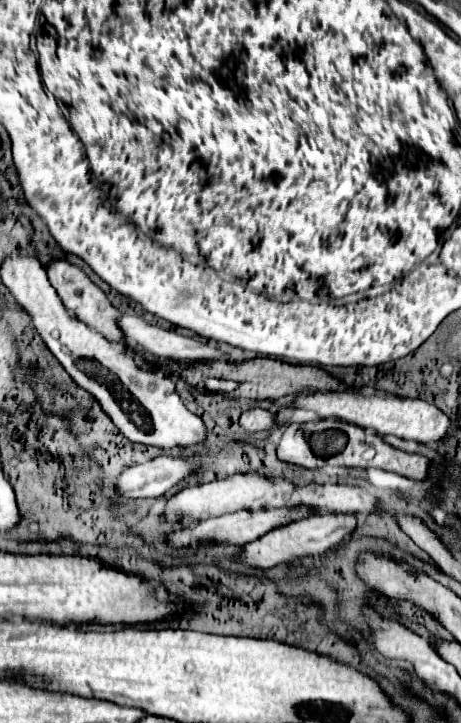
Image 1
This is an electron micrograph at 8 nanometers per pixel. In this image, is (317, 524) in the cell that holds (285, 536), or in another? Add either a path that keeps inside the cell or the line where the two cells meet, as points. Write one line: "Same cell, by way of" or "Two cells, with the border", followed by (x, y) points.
Same cell, by way of (302, 538)

